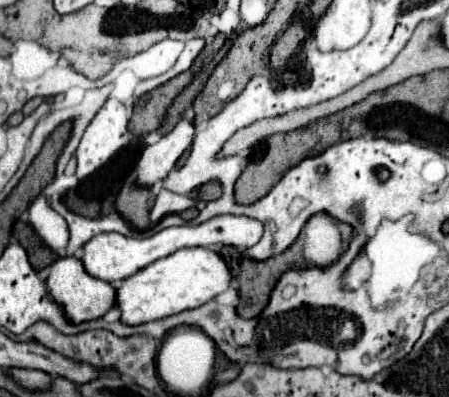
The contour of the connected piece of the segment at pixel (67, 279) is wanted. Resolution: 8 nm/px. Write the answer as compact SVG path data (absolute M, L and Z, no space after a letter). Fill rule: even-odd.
M77 257L57 259L57 261L51 265L51 273L49 273L49 277L47 277L47 287L49 287L51 297L53 297L59 305L63 305L65 313L67 313L75 323L103 317L103 315L115 305L115 299L117 299L115 287L113 287L111 283L107 283L107 281L101 281L101 279L91 277L91 275L85 271L83 261L77 259Z

